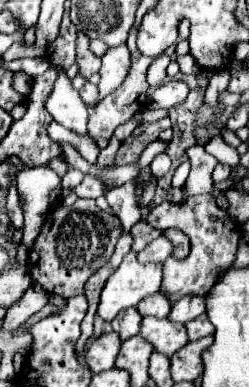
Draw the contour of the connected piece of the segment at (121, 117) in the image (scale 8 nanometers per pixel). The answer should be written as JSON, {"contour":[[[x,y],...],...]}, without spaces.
{"contour":[[[130,32],[126,44],[128,44],[128,48],[130,48],[130,52],[132,52],[132,68],[130,68],[130,72],[128,72],[128,78],[124,80],[124,84],[122,84],[116,92],[108,94],[108,96],[92,110],[92,114],[90,114],[88,132],[90,132],[90,136],[94,136],[96,140],[98,140],[98,138],[110,140],[116,126],[128,122],[128,120],[134,116],[134,112],[140,110],[142,104],[149,104],[150,102],[147,96],[148,82],[146,82],[146,70],[148,70],[148,66],[152,64],[154,58],[148,58],[148,56],[140,54],[140,50],[136,48],[136,32]]]}

